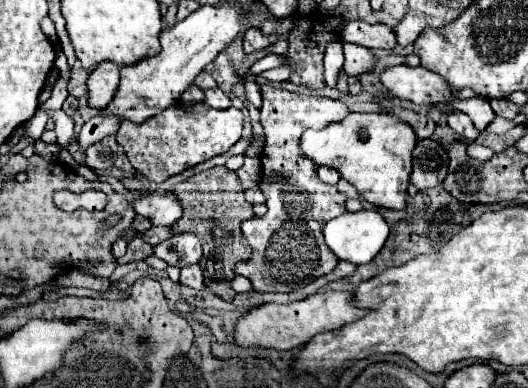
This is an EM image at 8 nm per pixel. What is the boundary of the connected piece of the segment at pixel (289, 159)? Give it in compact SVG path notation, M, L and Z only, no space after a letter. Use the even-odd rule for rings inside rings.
M268 83L262 87L262 107L260 107L260 123L266 135L266 147L260 155L264 181L262 193L266 195L268 213L264 217L252 217L242 223L242 235L252 247L252 257L246 263L236 265L236 273L244 275L252 281L254 289L260 293L276 293L276 291L296 291L310 281L328 275L338 259L332 257L330 249L324 243L322 229L326 221L342 215L346 197L338 193L334 185L324 185L318 181L314 163L310 159L302 159L300 153L300 135L306 127L322 129L332 121L342 121L350 111L348 107L330 97L316 95L300 95L292 91L274 89ZM268 177L276 177L276 181L266 181Z

